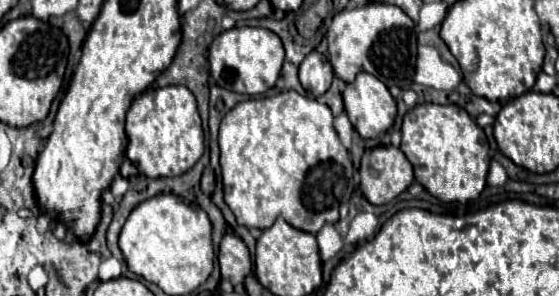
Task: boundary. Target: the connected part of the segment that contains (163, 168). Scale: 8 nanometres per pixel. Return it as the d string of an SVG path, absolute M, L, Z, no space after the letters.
M165 86L143 92L127 112L127 158L149 178L179 176L187 172L203 154L205 140L197 100L185 86Z

